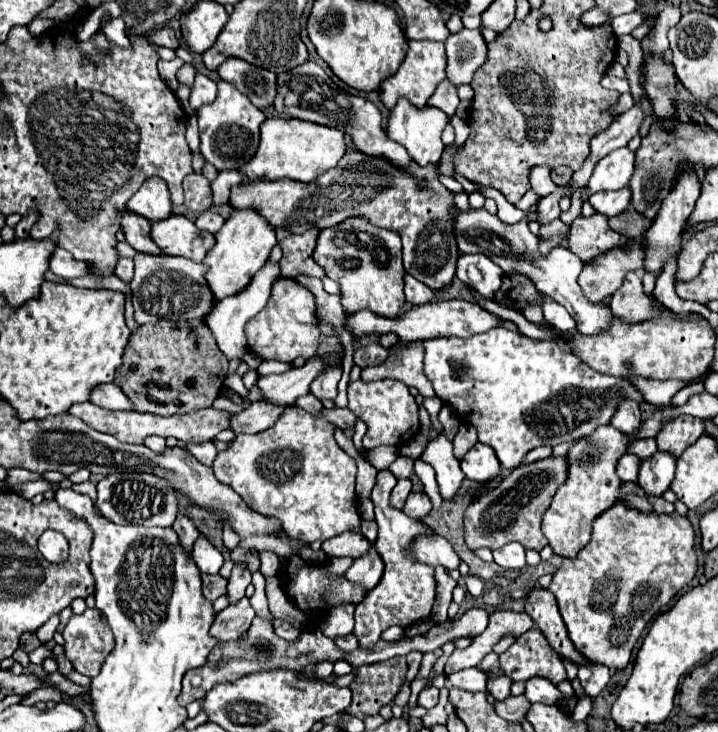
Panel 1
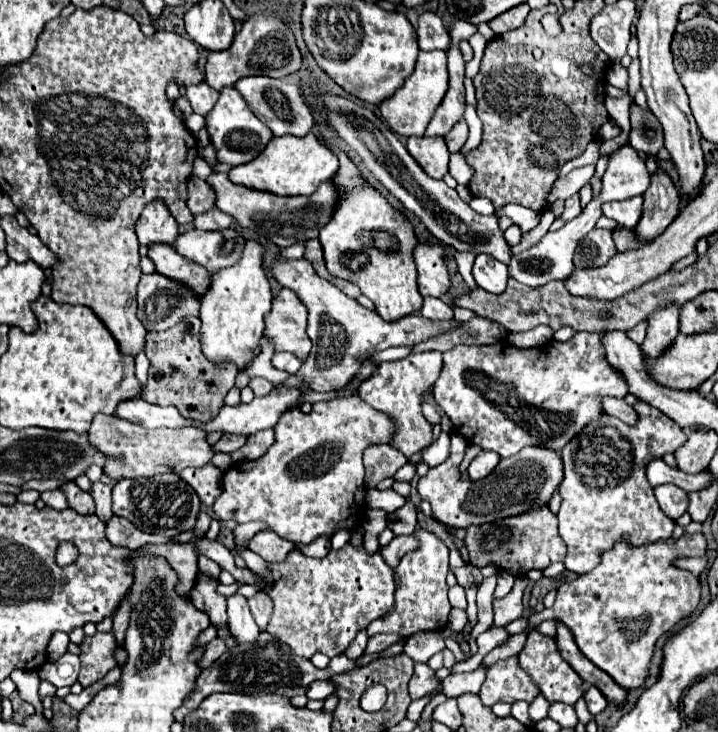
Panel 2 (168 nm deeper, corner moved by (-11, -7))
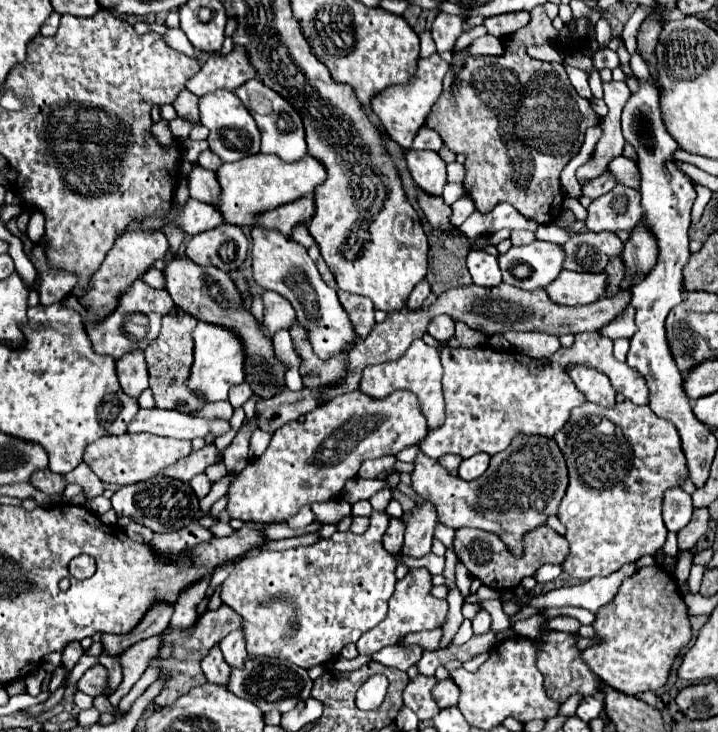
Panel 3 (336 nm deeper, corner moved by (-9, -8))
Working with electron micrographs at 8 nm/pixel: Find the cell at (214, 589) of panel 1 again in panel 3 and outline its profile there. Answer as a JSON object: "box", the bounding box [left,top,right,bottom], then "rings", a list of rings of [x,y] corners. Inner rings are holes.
{"box":[201,644,231,684],"rings":[[[219,644],[213,646],[213,650],[209,650],[209,654],[203,658],[201,666],[203,666],[203,672],[205,672],[209,682],[227,684],[231,668],[229,668],[229,664],[225,662],[225,658],[223,658],[223,654],[219,650]]]}

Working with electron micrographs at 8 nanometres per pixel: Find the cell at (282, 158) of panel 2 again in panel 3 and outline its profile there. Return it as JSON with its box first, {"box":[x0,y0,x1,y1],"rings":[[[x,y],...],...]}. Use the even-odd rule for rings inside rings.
{"box":[217,152,327,226],"rings":[[[259,152],[239,162],[219,166],[217,180],[221,186],[221,202],[217,202],[217,208],[223,212],[229,224],[251,226],[253,214],[261,214],[285,202],[309,196],[321,182],[325,182],[325,178],[327,178],[325,166],[311,154],[305,154],[301,162],[281,162],[281,158],[277,158],[275,154]]]}

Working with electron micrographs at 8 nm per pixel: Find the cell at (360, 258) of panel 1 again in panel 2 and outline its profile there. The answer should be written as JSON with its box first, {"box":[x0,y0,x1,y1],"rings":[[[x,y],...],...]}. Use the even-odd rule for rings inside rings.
{"box":[317,135,423,321],"rings":[[[317,135],[317,139],[339,157],[339,171],[333,177],[339,199],[331,221],[319,231],[327,269],[335,277],[355,283],[361,293],[377,305],[377,313],[387,321],[419,313],[423,297],[417,291],[417,267],[413,259],[413,249],[417,247],[415,227],[401,209],[395,209],[389,199],[361,175],[357,165],[337,145],[323,135]]]}

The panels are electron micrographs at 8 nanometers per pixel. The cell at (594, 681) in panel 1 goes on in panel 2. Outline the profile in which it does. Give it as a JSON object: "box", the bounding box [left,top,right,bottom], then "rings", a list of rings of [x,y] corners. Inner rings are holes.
{"box":[585,687,607,715],"rings":[[[589,687],[585,693],[585,701],[587,701],[587,709],[591,715],[601,713],[607,707],[607,699],[603,697],[603,693],[597,687]]]}

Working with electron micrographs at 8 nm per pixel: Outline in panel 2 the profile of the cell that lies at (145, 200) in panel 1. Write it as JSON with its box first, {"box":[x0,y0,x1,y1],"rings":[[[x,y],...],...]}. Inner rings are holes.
{"box":[135,201,179,245],"rings":[[[151,201],[151,205],[147,205],[141,217],[137,219],[135,233],[139,245],[155,245],[155,243],[173,245],[179,235],[179,225],[173,219],[173,215],[167,213],[163,201]]]}

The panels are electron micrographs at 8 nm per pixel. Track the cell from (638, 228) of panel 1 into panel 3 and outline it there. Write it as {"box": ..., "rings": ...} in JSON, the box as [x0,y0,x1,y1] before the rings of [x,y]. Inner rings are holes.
{"box":[605,256,625,296],"rings":[[[615,256],[613,260],[609,260],[609,264],[605,268],[605,274],[609,276],[609,288],[607,288],[605,296],[613,296],[613,294],[619,292],[619,284],[621,284],[623,274],[625,274],[625,266],[623,266],[621,256]]]}

